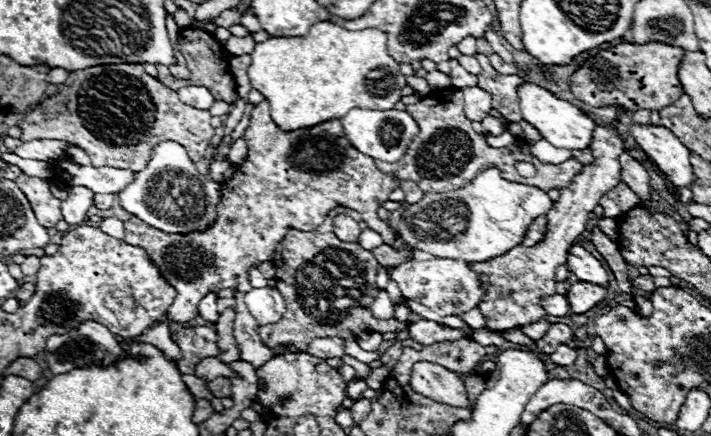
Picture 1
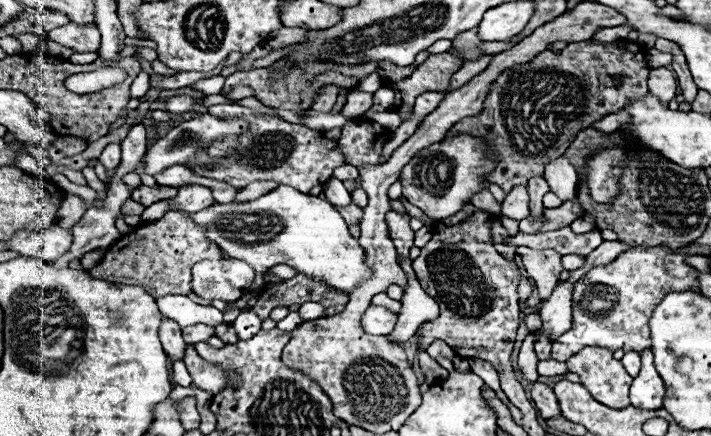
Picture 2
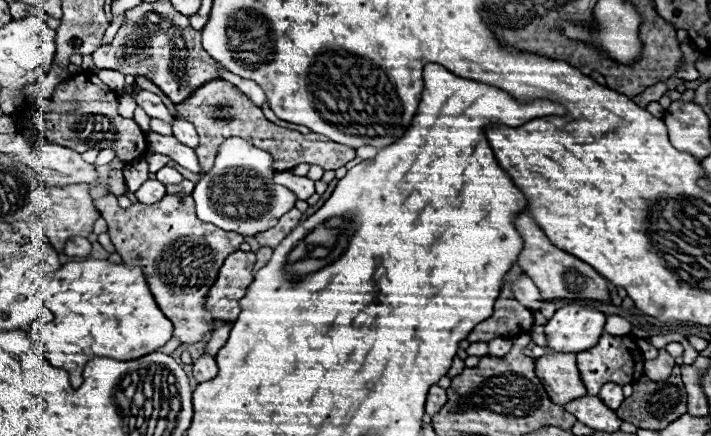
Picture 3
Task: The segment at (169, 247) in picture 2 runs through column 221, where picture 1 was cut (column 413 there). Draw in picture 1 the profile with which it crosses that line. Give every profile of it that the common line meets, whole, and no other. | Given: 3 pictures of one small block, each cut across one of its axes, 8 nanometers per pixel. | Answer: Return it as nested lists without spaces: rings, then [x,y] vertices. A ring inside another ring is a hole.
[[[400,242],[400,246],[396,246],[396,248],[382,244],[382,246],[374,248],[372,254],[376,256],[378,264],[382,264],[384,268],[390,268],[390,266],[396,266],[396,264],[402,264],[402,262],[414,258],[414,250],[410,246],[406,246],[404,242]]]

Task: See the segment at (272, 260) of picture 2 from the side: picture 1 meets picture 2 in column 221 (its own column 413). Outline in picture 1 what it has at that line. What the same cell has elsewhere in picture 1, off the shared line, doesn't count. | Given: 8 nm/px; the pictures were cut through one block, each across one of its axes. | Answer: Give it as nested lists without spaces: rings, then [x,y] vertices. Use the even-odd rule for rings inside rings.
[[[486,168],[464,188],[444,194],[424,194],[418,204],[404,210],[396,228],[400,238],[414,250],[440,258],[486,262],[518,246],[530,220],[548,214],[552,206],[554,202],[544,190],[504,180],[498,168]]]

